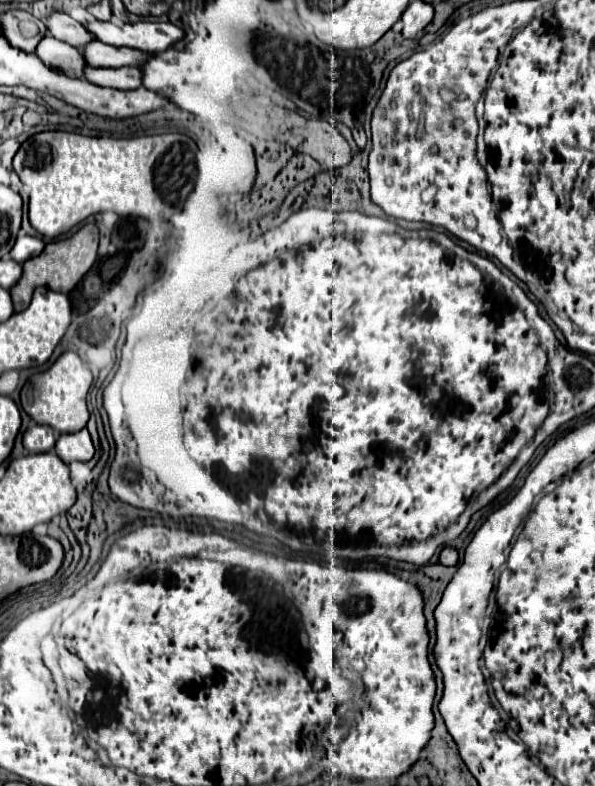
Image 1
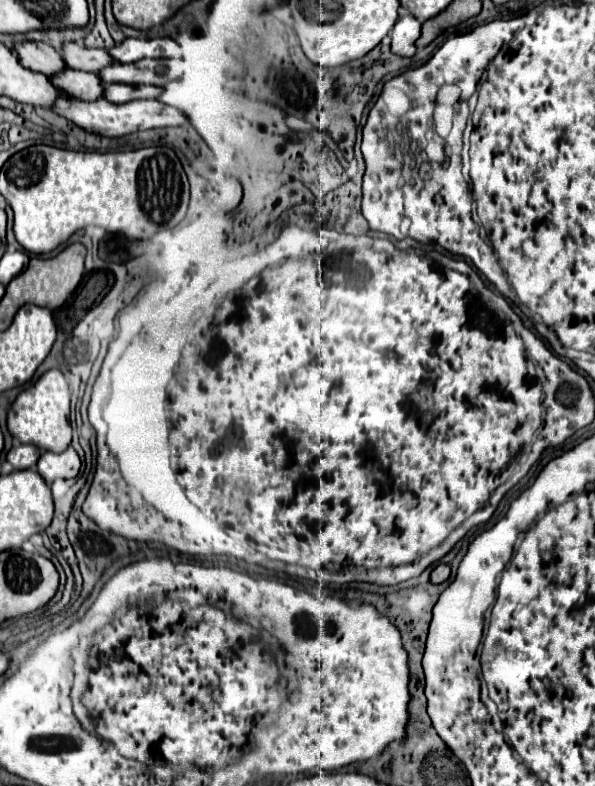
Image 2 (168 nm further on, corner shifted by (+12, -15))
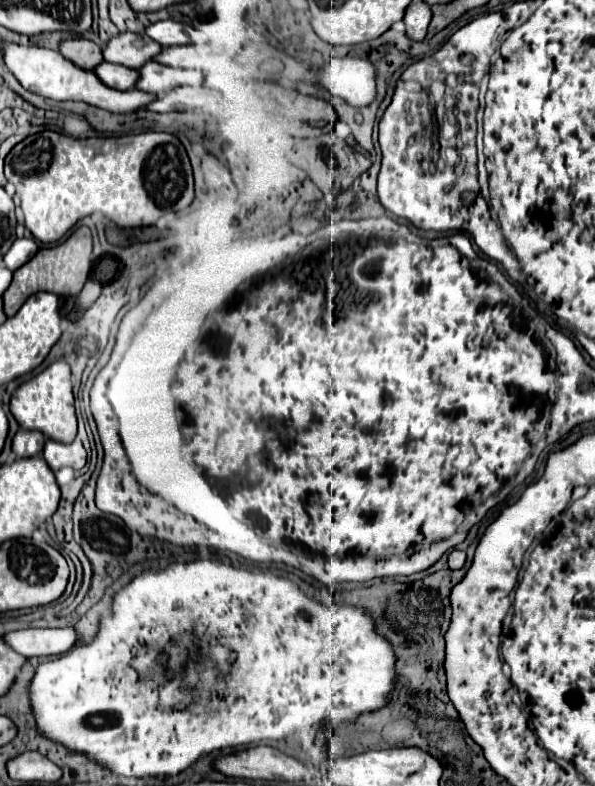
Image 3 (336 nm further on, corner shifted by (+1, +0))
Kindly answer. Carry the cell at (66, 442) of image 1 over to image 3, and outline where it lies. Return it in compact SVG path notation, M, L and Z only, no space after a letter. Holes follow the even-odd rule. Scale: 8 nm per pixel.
M49 439L45 443L43 457L53 471L59 471L61 467L81 469L87 463L87 451L85 451L81 439L75 439L73 443L59 443L59 441Z

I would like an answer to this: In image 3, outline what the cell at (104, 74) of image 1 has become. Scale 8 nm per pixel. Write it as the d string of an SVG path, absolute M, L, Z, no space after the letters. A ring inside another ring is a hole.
M147 61L143 67L137 69L139 79L135 83L135 89L145 93L165 93L167 89L173 89L175 85L189 85L191 77L185 69L171 69L165 65L159 65L157 61Z

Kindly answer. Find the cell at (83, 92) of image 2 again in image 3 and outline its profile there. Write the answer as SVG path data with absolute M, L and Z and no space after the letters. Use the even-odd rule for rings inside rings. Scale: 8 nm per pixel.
M99 63L95 69L95 75L111 89L117 89L117 91L129 91L133 89L135 85L135 69L129 69L129 67L123 67L123 65L115 65L115 63Z

